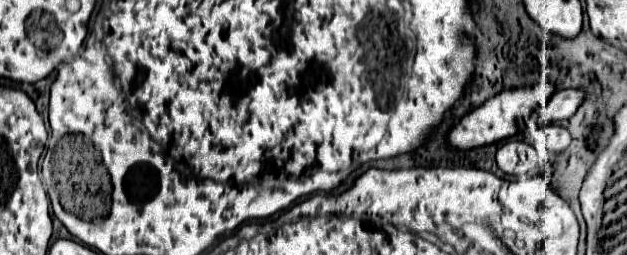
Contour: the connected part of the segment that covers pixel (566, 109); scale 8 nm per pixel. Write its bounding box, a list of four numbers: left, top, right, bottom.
[530,90,584,126]

